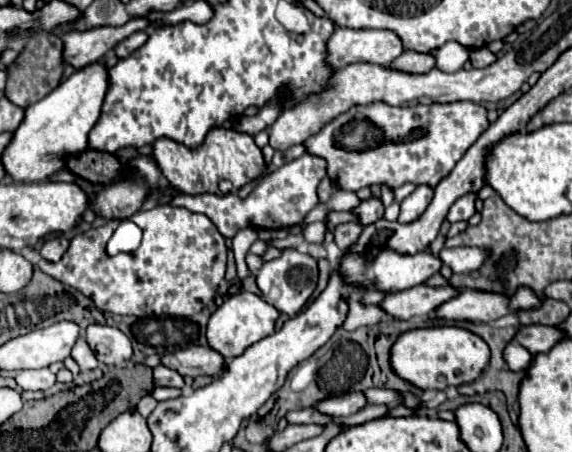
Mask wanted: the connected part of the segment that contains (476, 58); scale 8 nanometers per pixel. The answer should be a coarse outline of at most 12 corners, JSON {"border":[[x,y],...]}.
{"border":[[487,47],[471,51],[473,67],[487,67],[495,57]]}

